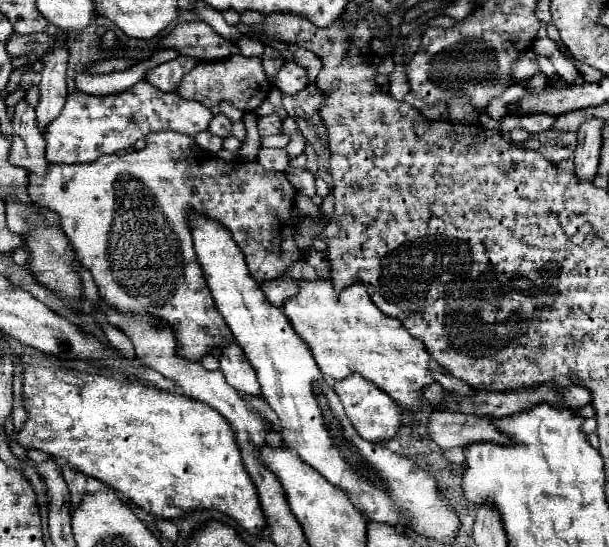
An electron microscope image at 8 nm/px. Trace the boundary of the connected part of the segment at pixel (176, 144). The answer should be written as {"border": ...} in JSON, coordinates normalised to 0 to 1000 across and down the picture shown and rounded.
{"border":[[[258,241],[241,249],[241,267],[235,274],[218,274],[209,282],[172,282],[143,300],[80,296],[71,318],[48,318],[44,347],[54,369],[77,377],[100,395],[103,424],[113,431],[126,475],[149,494],[166,545],[199,563],[199,570],[241,570],[294,600],[291,644],[314,658],[327,658],[346,636],[360,636],[363,618],[379,618],[379,607],[350,556],[330,486],[320,472],[317,439],[307,413],[307,388],[314,380],[360,402],[369,410],[369,417],[379,420],[383,439],[399,457],[409,497],[422,516],[455,508],[484,475],[494,472],[481,439],[484,413],[475,395],[484,344],[468,325],[468,318],[438,314],[429,307],[429,300],[419,296],[360,293],[356,285],[333,278],[314,249],[291,249],[291,241]]]}

